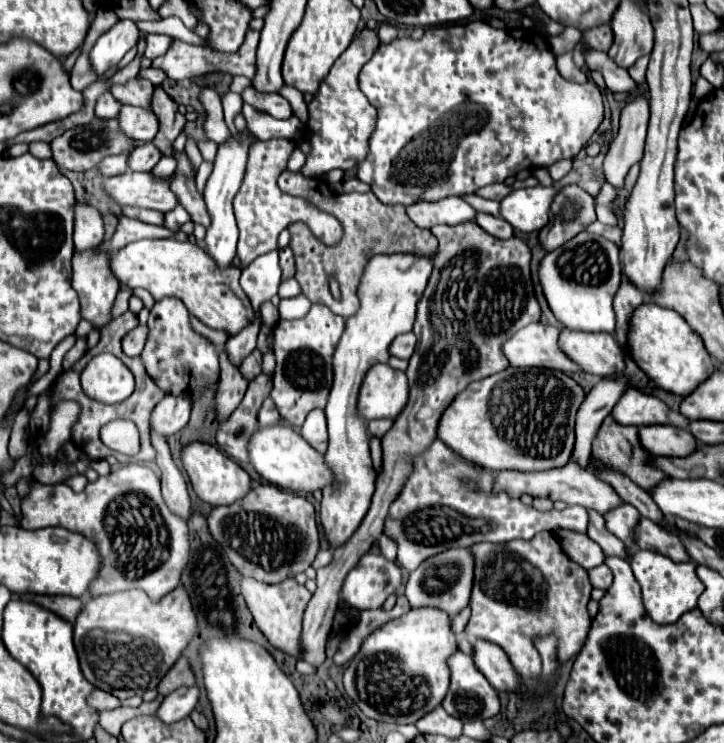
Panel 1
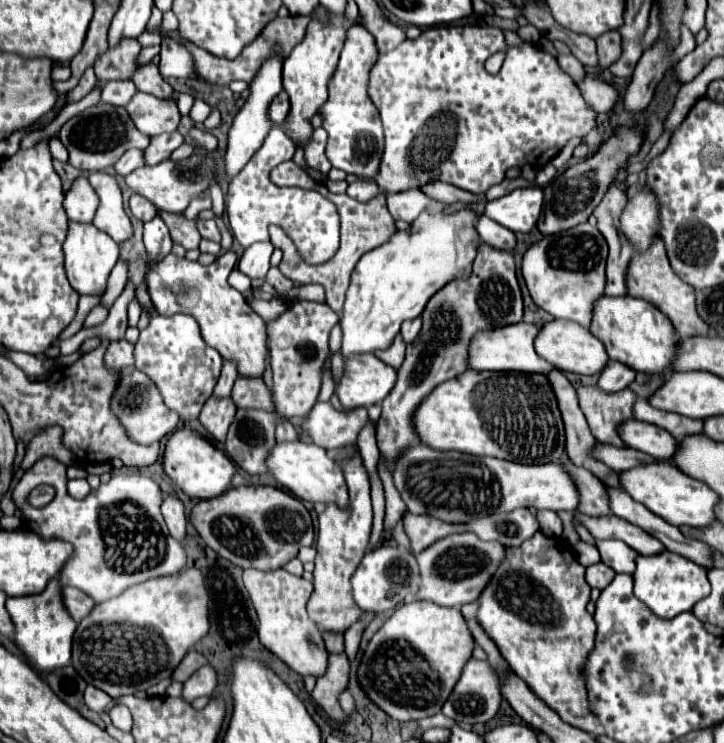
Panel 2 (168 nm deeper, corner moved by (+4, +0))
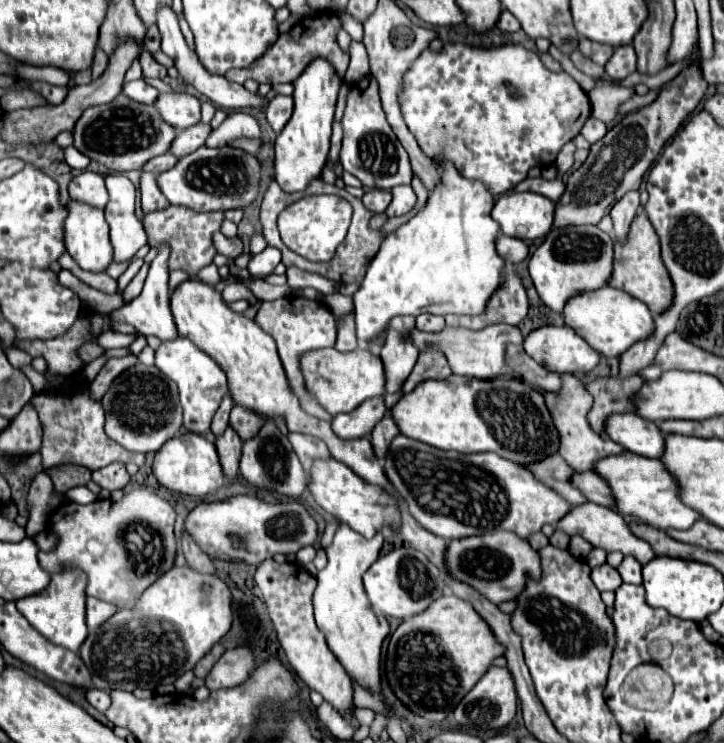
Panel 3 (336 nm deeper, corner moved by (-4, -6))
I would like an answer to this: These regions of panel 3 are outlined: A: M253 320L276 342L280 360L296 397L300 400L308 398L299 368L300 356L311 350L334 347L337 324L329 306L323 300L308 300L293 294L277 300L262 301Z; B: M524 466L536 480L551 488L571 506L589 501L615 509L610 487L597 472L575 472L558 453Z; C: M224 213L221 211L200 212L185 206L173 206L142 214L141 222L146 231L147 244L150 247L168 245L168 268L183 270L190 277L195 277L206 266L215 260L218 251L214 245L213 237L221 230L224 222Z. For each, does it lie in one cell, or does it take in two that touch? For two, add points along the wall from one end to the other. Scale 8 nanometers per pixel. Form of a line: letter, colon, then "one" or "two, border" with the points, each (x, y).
A: one
B: two, border (574, 471), (568, 477), (568, 482), (586, 500)
C: one

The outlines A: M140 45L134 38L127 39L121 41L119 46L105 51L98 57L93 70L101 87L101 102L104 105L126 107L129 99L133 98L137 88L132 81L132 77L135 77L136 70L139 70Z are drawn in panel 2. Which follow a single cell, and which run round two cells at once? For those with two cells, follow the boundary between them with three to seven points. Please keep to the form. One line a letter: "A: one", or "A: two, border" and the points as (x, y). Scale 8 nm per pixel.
A: two, border (131, 81), (109, 80), (100, 84)

